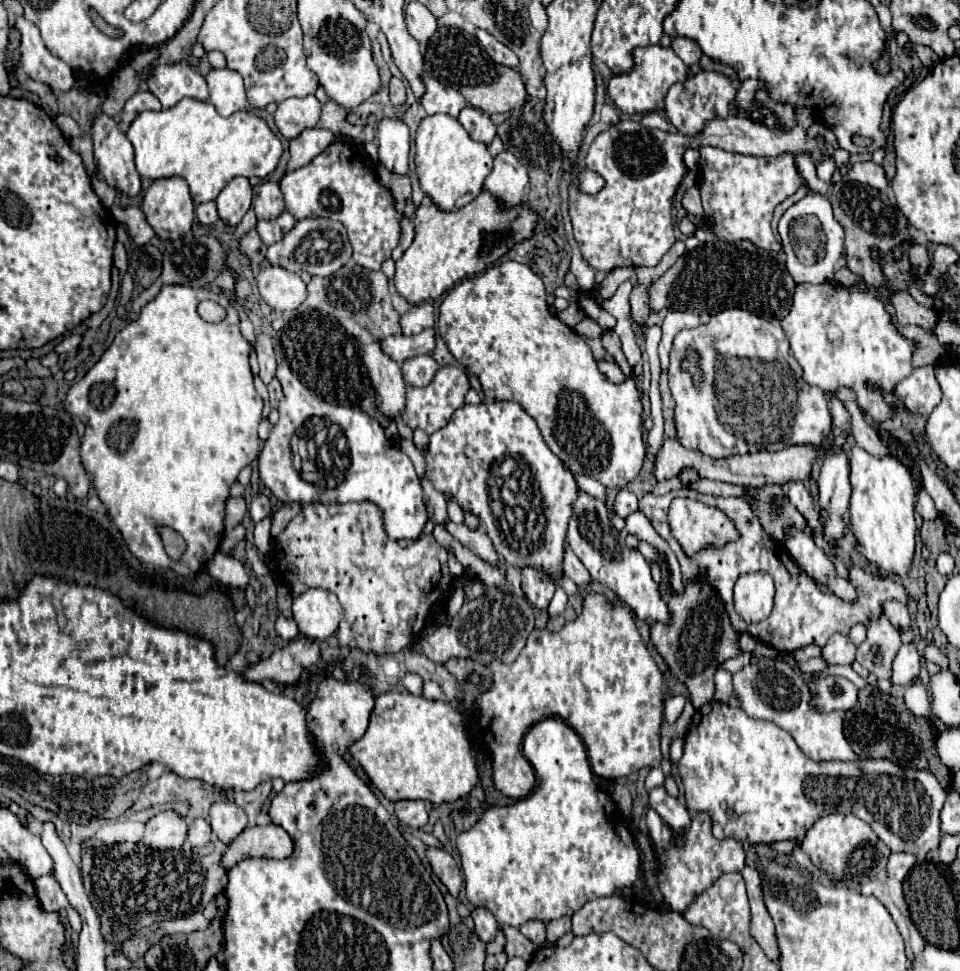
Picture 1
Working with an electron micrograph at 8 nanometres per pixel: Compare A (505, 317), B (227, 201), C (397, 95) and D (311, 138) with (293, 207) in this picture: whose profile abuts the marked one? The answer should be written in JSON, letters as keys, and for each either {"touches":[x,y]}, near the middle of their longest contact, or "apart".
{"A":"apart","B":"apart","C":"apart","D":{"touches":[312,158]}}

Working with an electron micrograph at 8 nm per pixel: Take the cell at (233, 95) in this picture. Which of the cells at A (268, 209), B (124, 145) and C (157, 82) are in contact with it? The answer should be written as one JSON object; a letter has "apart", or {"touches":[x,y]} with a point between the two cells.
{"A":"apart","B":"apart","C":{"touches":[207,87]}}

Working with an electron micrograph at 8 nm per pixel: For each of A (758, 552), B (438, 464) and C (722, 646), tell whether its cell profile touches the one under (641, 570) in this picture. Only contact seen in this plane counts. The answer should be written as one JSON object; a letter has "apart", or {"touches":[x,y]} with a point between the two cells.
{"A":"apart","B":{"touches":[571,517]},"C":{"touches":[662,597]}}

